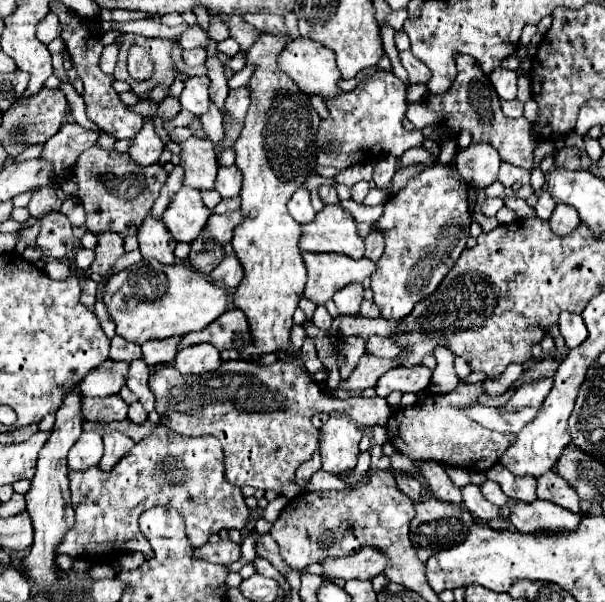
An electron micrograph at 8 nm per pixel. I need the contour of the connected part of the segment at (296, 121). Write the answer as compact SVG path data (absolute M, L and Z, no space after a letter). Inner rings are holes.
M263 33L261 41L247 51L247 59L255 59L257 69L249 79L251 107L241 135L233 145L237 153L235 165L243 175L241 211L243 215L257 211L253 219L245 217L241 225L237 225L231 241L235 255L241 259L245 269L245 277L233 293L233 303L249 317L249 327L255 337L255 345L239 349L243 359L289 347L289 331L293 325L291 317L307 281L303 257L297 247L301 225L289 217L287 201L299 187L305 185L307 177L317 171L315 137L321 119L309 97L293 85L293 79L289 79L287 73L279 71L275 59L283 47L285 37Z

